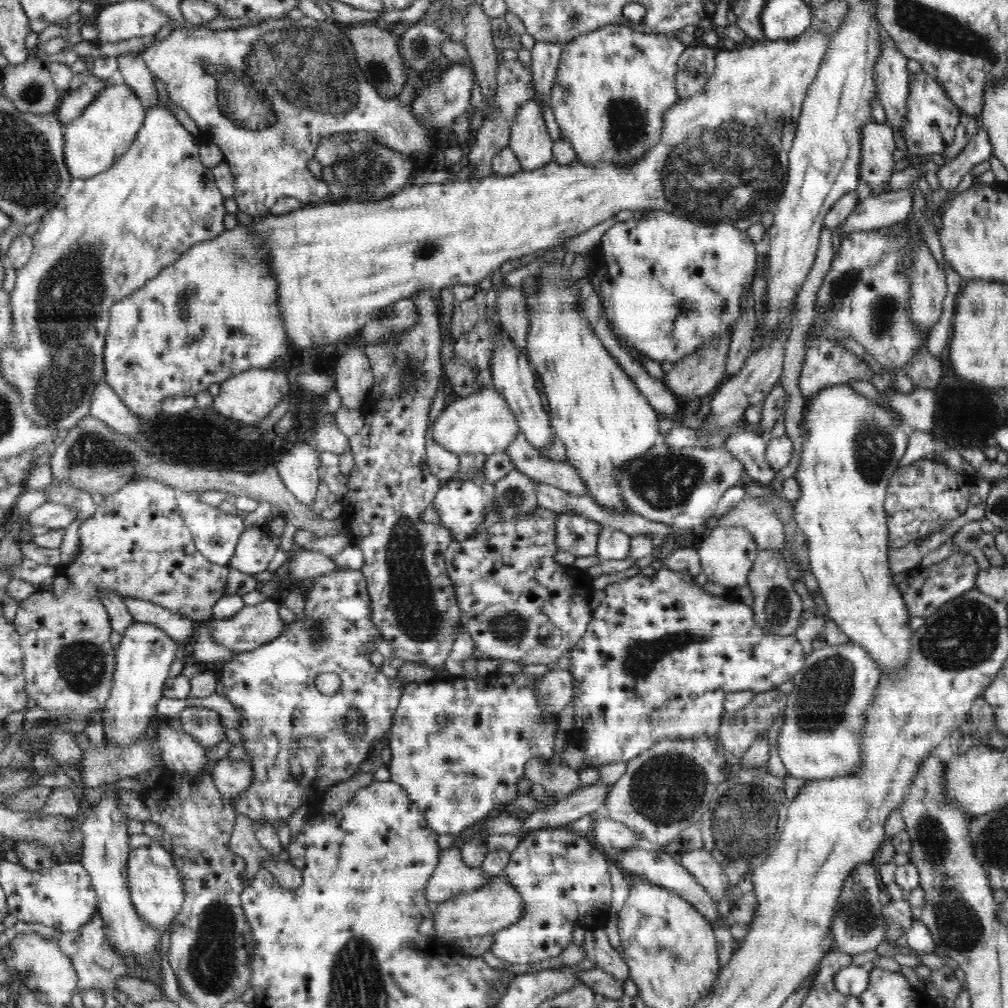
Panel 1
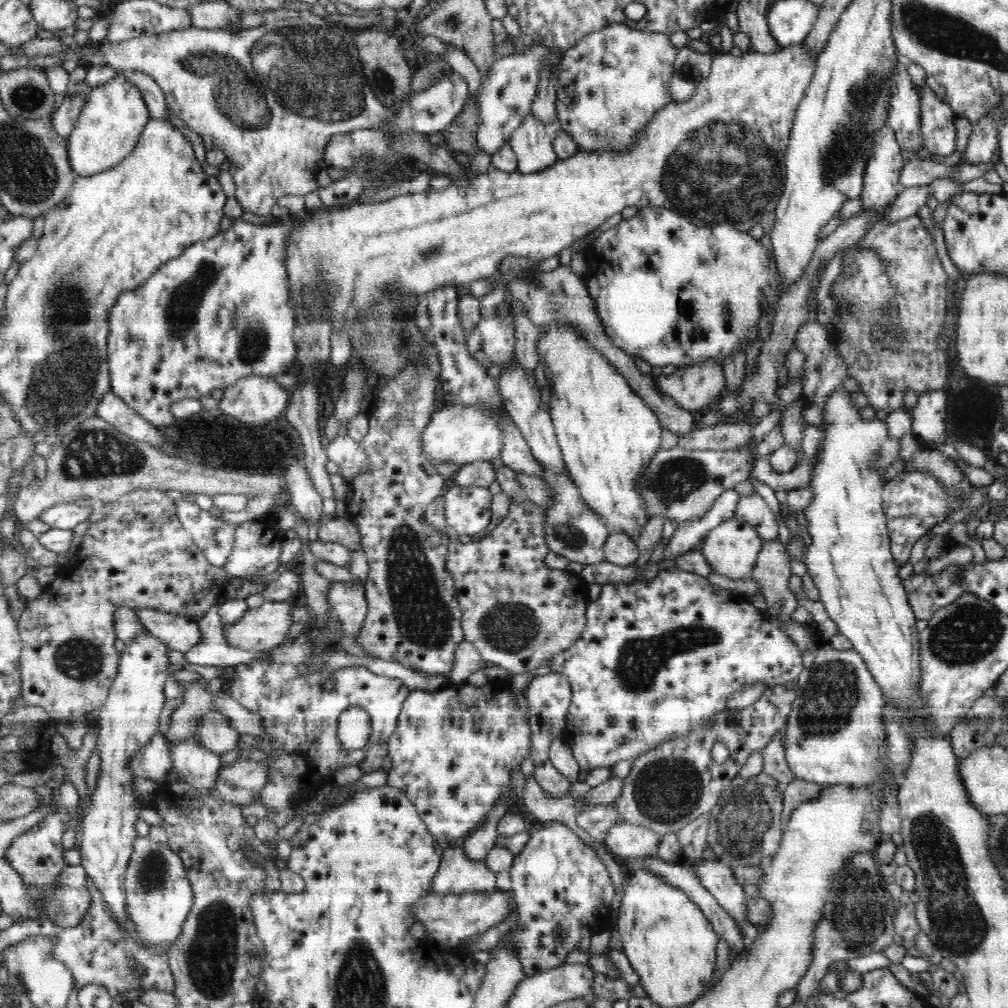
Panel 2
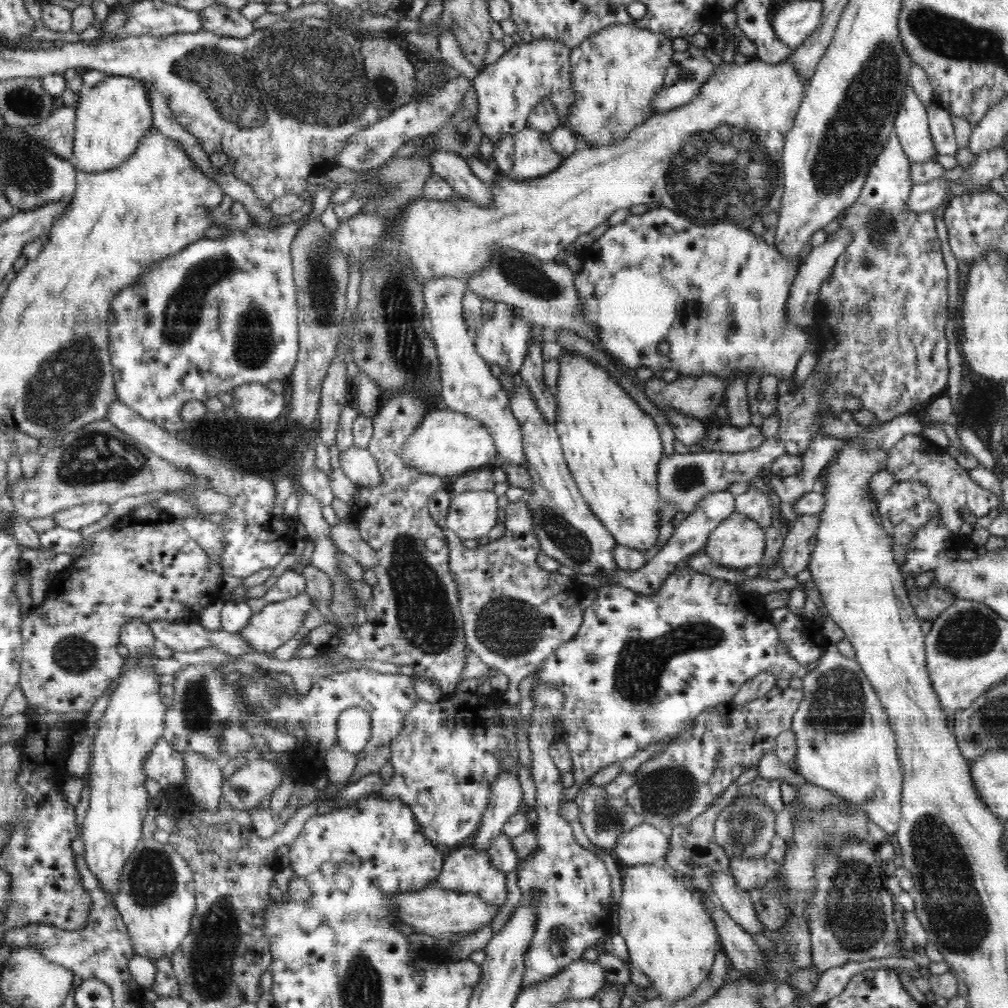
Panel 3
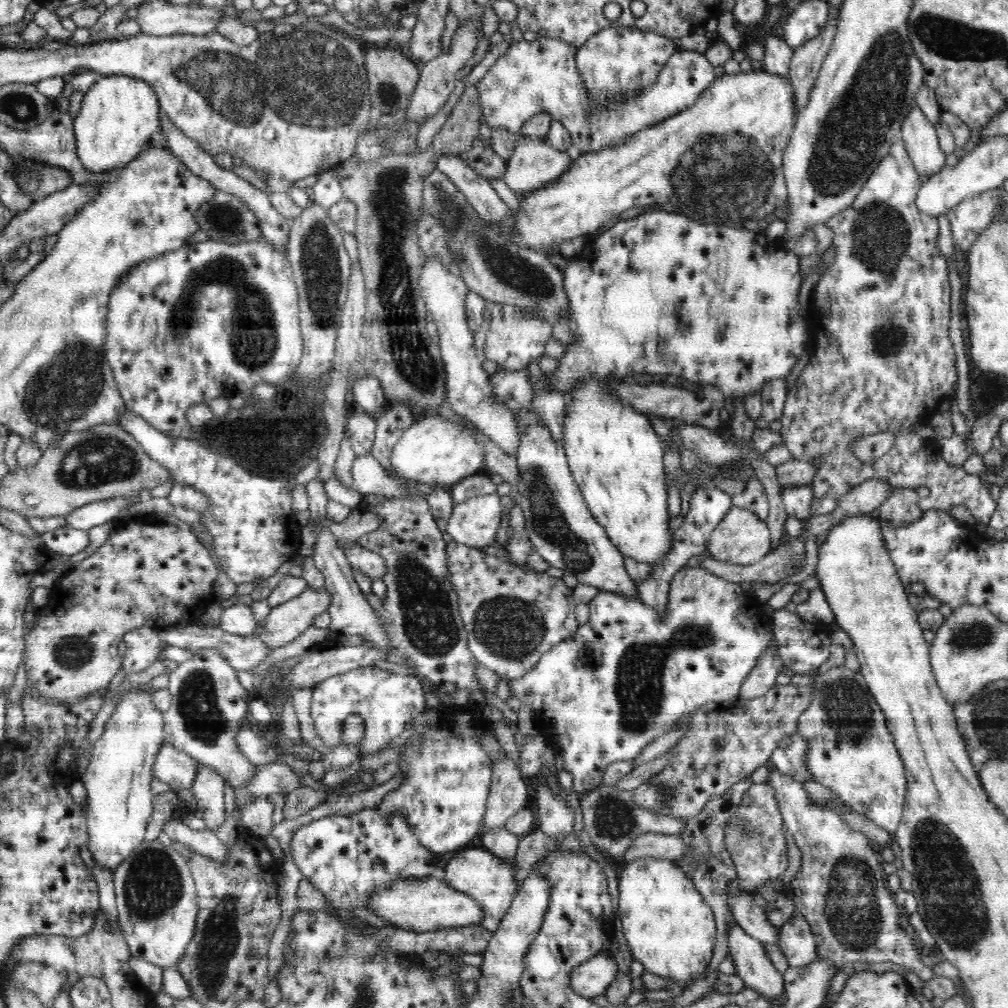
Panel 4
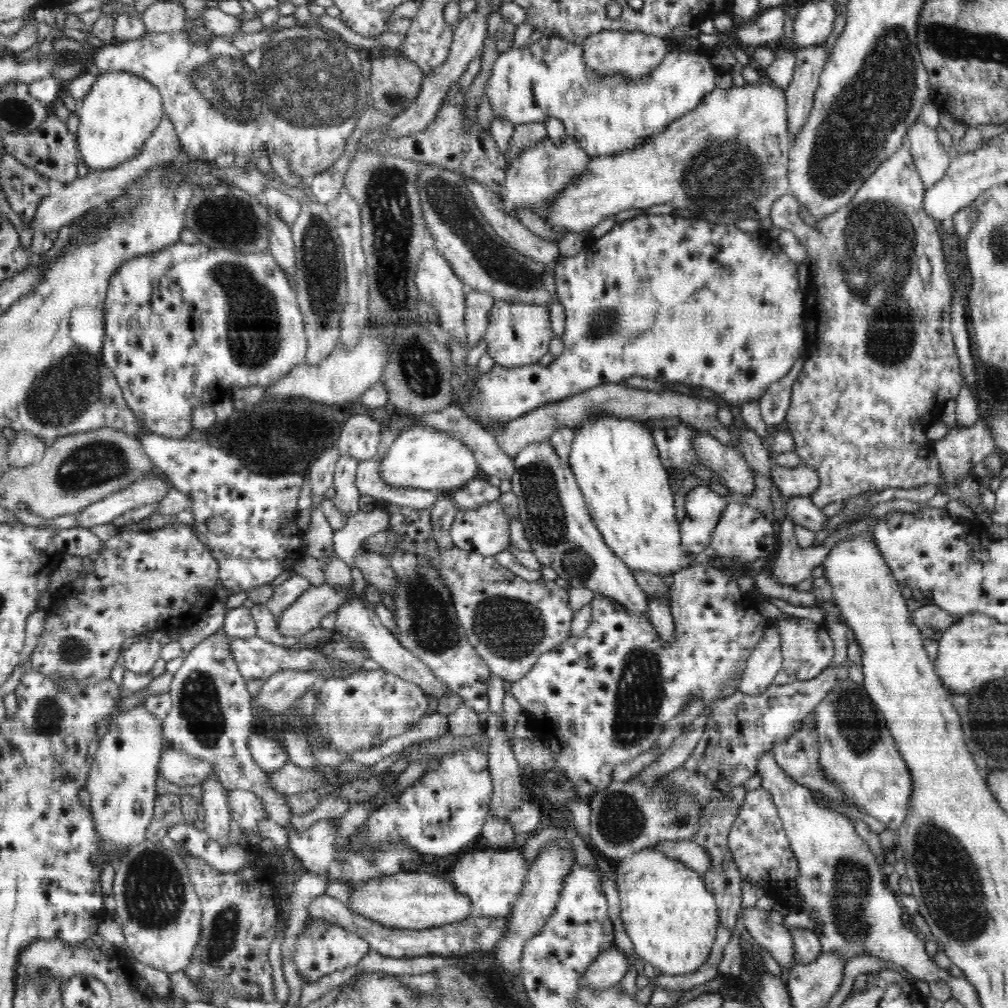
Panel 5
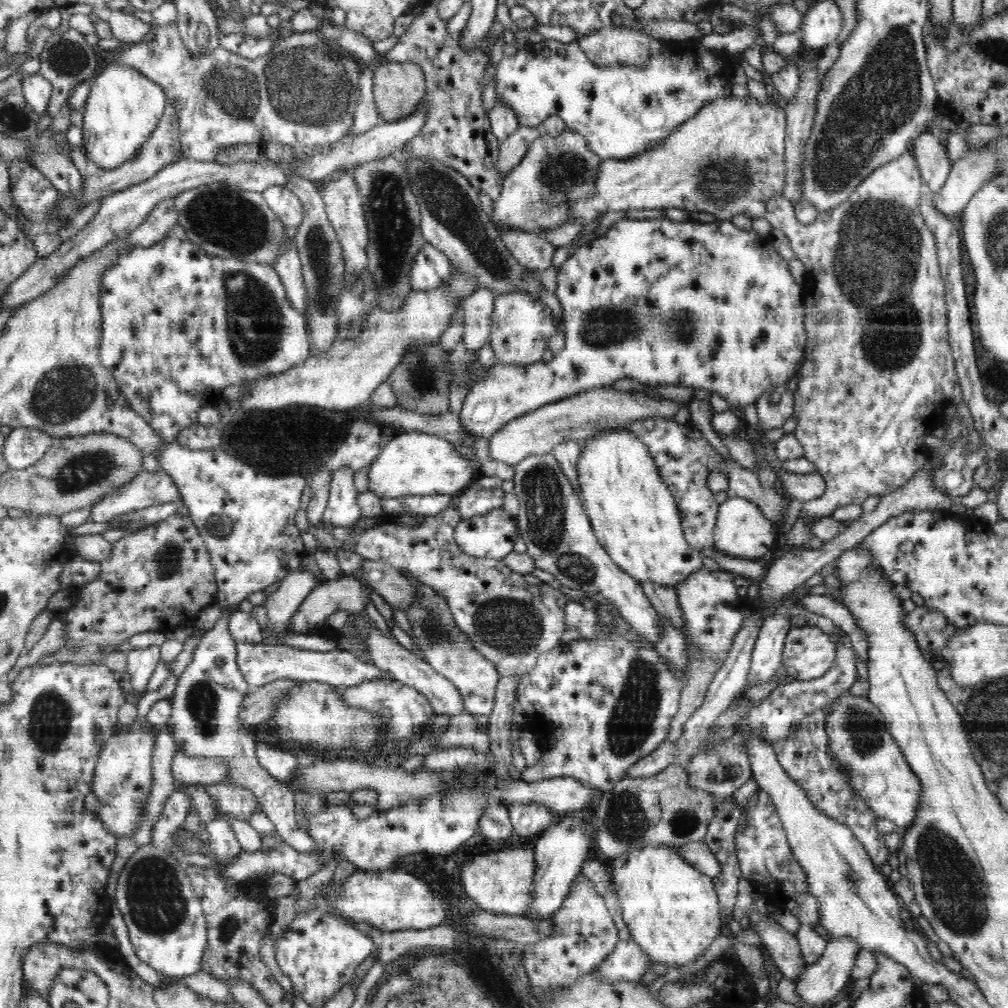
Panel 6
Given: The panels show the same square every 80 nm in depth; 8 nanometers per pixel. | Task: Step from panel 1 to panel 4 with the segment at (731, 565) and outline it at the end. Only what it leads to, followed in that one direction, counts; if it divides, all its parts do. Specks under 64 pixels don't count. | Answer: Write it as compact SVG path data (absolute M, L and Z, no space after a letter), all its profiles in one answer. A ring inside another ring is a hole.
M732 506L730 512L724 516L723 520L712 532L707 549L712 554L712 558L720 562L748 566L762 560L764 556L772 551L772 539L770 539L770 531L768 531L764 520L760 520L747 508Z

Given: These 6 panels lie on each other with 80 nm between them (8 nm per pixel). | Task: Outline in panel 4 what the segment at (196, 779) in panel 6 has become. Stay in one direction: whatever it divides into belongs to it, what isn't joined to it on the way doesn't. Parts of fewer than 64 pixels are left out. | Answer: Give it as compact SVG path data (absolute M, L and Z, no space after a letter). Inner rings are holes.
M168 743L160 745L152 767L153 776L175 790L191 788L198 769L199 763L195 758Z

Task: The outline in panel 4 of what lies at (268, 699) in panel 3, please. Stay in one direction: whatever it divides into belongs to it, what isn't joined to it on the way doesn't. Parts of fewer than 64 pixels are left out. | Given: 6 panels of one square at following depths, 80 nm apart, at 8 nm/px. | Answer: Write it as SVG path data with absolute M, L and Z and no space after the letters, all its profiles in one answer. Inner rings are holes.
M361 666L356 670L349 670L344 674L337 674L333 679L316 684L310 693L310 714L313 725L318 736L323 740L322 745L326 747L337 747L342 745L343 722L349 714L360 715L364 719L364 738L360 742L360 755L368 755L371 752L380 751L388 743L400 736L406 730L406 723L411 722L412 718L425 712L427 704L424 694L427 686L424 681L416 675L400 675L382 670L377 666Z

